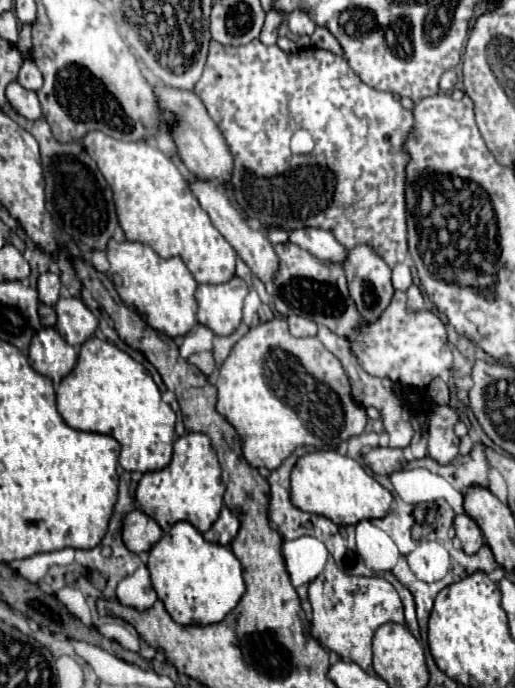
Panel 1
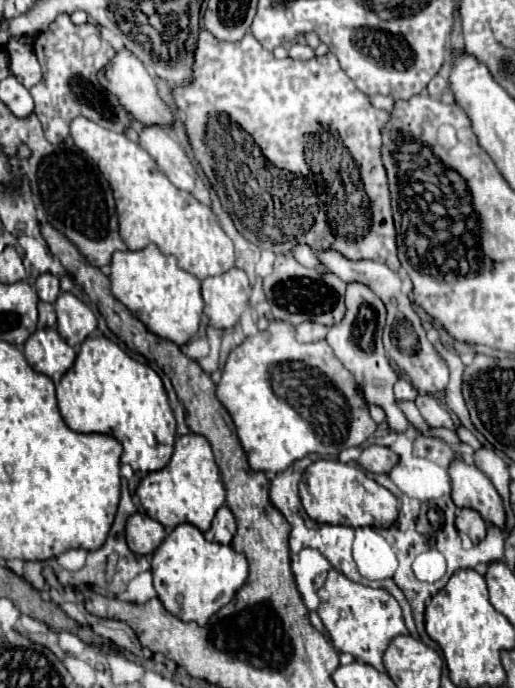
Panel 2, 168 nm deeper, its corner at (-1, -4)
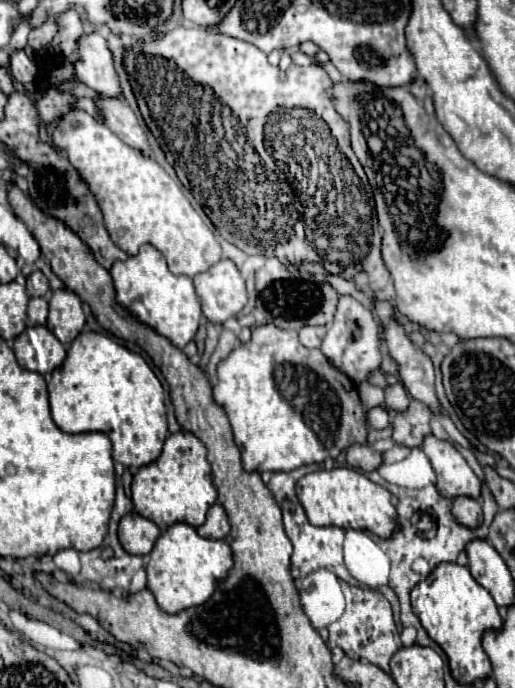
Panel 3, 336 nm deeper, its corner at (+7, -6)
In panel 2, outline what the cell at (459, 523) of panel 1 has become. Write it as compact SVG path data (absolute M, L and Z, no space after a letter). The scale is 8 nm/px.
M470 508L458 510L458 514L456 514L456 528L460 532L468 534L474 544L478 544L486 536L486 530L488 530L488 526L482 520L482 516L478 512L470 510Z

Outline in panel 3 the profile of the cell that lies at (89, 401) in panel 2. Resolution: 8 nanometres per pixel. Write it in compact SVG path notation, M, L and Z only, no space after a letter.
M82 332L72 342L66 360L58 366L48 382L50 392L50 410L56 426L64 432L104 432L112 440L112 458L124 466L146 466L154 462L160 452L162 444L168 436L168 422L166 422L166 408L164 408L164 390L152 368L146 360L128 350L126 346L118 344L114 338L98 332Z

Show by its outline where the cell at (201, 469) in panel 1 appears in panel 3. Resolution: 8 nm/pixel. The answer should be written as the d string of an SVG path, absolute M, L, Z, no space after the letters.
M186 430L170 434L164 442L162 454L150 462L150 466L142 466L132 480L132 502L136 512L152 520L160 530L166 530L176 522L186 522L198 528L216 498L218 490L212 482L206 448L192 432Z

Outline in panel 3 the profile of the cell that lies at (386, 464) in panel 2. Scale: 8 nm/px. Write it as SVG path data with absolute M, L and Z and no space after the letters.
M352 444L346 450L346 462L352 468L360 468L364 472L370 472L370 470L376 470L382 464L382 454L372 450L366 444Z

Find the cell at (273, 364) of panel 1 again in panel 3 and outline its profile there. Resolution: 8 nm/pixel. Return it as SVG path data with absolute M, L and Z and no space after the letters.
M274 324L252 328L252 340L234 348L228 358L218 364L218 384L214 400L226 410L234 440L242 452L244 470L248 472L290 472L304 464L336 458L342 448L354 442L366 442L366 410L358 398L356 386L346 374L330 366L322 350L308 350L300 344L296 330L280 330Z

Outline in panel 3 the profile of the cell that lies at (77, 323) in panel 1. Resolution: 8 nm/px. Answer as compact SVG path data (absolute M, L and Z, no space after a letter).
M62 288L52 294L46 326L64 346L70 346L70 342L82 332L84 320L86 318L82 312L82 302L72 290Z

